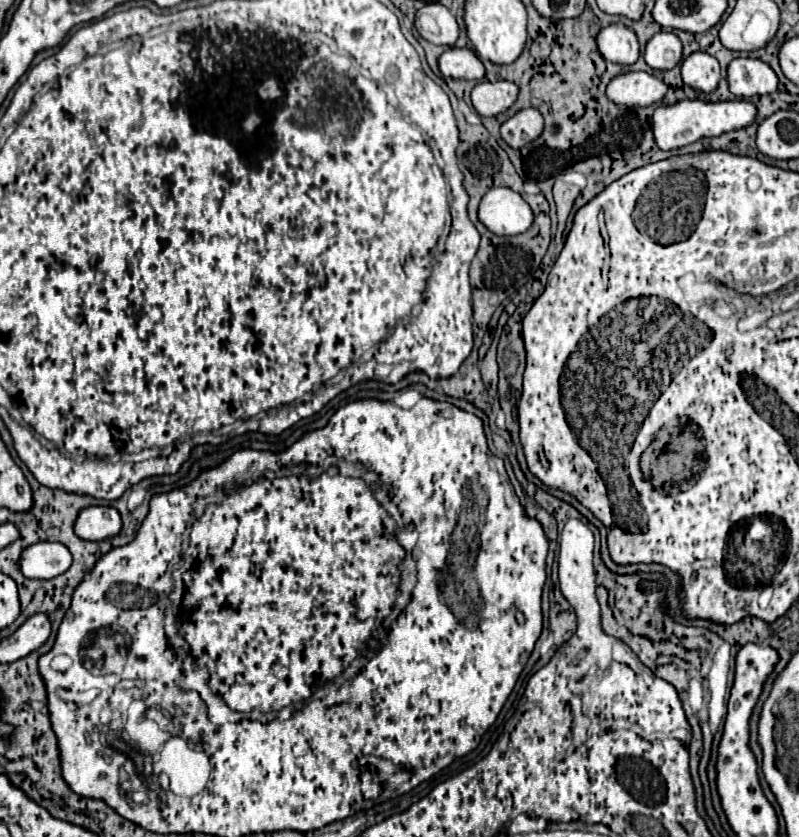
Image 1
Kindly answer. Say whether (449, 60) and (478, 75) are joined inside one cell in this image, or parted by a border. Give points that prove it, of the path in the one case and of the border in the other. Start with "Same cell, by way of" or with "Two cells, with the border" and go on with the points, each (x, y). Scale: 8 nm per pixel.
Same cell, by way of (455, 58)

